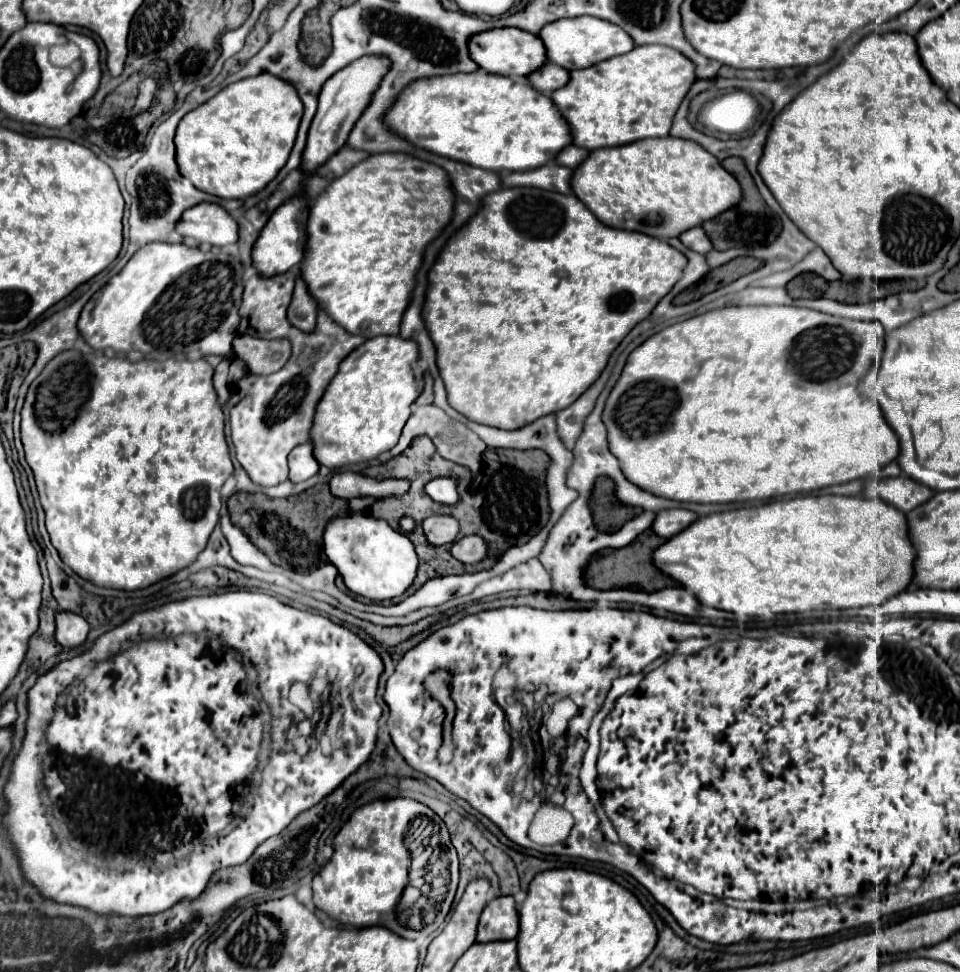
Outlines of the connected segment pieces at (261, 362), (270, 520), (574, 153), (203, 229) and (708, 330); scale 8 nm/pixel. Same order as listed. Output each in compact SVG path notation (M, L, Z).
M238 335L232 341L238 359L246 361L248 369L256 375L270 375L284 367L292 355L292 347L286 339L258 339L252 335Z
M316 485L294 499L268 499L262 493L236 493L228 501L228 513L232 525L240 527L256 549L260 549L274 565L296 573L310 573L328 563L322 549L322 533L328 521L348 515L348 501L334 497L328 485Z
M568 145L568 147L564 147L564 149L556 155L554 161L560 163L560 165L566 165L566 167L570 167L570 169L574 169L578 163L584 161L586 155L588 155L586 149L580 149L580 147L576 147L576 145Z
M200 203L182 213L176 223L176 231L182 237L192 237L200 245L216 245L226 247L238 241L238 225L236 221L214 203Z
M764 305L764 307L724 307L714 309L692 319L674 323L660 333L646 339L638 345L626 359L626 365L620 373L620 379L612 387L602 421L608 429L608 449L620 461L620 469L628 481L644 491L674 499L674 501L692 501L692 503L734 503L765 502L776 497L795 496L798 493L817 492L822 487L848 483L854 479L864 479L898 457L898 437L886 423L878 403L862 397L858 393L860 379L870 371L876 357L884 349L884 327L880 321L852 321L842 317L832 317L812 309L784 307L784 305Z

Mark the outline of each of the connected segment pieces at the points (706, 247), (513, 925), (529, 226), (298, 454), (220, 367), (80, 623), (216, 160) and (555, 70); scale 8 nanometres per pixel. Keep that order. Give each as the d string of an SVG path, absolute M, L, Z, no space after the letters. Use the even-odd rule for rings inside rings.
M692 227L692 229L684 231L684 233L680 235L680 241L682 241L688 249L692 249L692 251L696 251L696 253L700 253L700 255L706 255L706 253L712 249L712 243L710 243L710 239L706 237L706 233L704 233L702 227Z
M496 897L492 899L480 917L478 937L476 941L502 941L502 939L516 939L518 935L518 911L514 897Z
M514 187L498 189L496 193L484 197L482 203L484 207L446 241L442 253L428 271L428 301L424 301L424 325L428 325L428 335L436 347L436 365L448 391L448 403L470 421L486 423L500 429L520 429L542 415L556 413L568 407L582 391L586 391L594 383L614 347L638 321L650 315L656 303L680 279L686 257L662 239L602 225L576 195L562 195L534 187Z
M310 443L294 447L288 455L288 465L290 465L290 481L294 481L294 483L310 479L320 469L318 461L312 455L312 445Z
M223 359L215 368L213 375L213 385L222 407L226 405L230 395L230 387L228 384L228 371L230 363L230 360Z
M58 611L58 615L56 615L56 641L62 647L66 647L66 649L80 647L86 641L88 631L90 631L90 625L86 623L86 619L82 619L76 613Z
M270 73L236 81L182 117L176 129L180 175L220 199L246 199L262 191L286 165L302 117L296 89Z
M546 61L538 71L528 75L528 83L536 91L546 91L552 93L554 89L560 89L562 85L568 83L568 71L564 67L558 67L550 61Z

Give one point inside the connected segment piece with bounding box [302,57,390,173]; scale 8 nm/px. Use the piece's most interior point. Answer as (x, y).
(345, 95)

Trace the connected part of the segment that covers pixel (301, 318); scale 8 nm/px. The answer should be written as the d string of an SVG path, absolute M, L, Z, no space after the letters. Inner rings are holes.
M300 275L296 277L296 287L294 287L294 299L292 305L288 309L288 319L294 327L302 329L304 333L312 333L316 327L316 319L314 319L314 309L316 303L314 299L308 295L304 281L300 279Z

